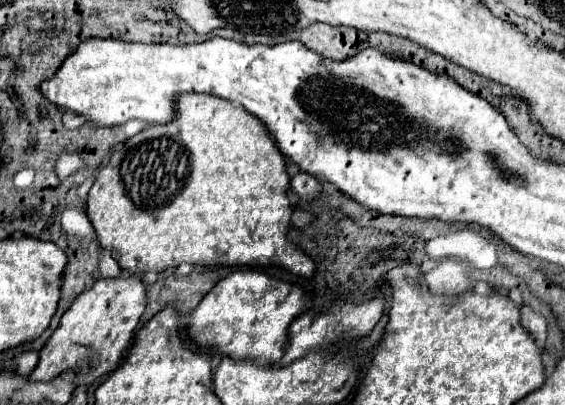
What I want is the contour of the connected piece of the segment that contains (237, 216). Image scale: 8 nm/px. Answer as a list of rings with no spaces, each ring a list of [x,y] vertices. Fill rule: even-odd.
[[[183,93],[175,101],[175,110],[175,121],[153,125],[131,137],[123,145],[123,151],[113,151],[109,163],[99,169],[87,197],[87,217],[93,223],[101,247],[109,249],[111,257],[127,273],[163,273],[189,263],[205,269],[276,266],[299,277],[313,277],[315,261],[297,247],[291,247],[287,239],[293,213],[293,203],[287,197],[291,177],[287,173],[287,161],[269,129],[241,105],[215,95]],[[213,125],[217,125],[217,165],[211,155],[215,151]]]

